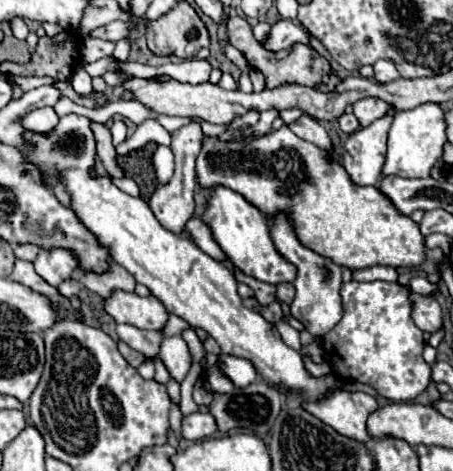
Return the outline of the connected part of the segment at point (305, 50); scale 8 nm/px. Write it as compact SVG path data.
M230 17L230 19L228 19L228 39L230 39L230 43L232 43L238 51L244 53L246 61L266 77L266 87L268 87L268 89L274 89L274 87L284 85L284 83L298 83L298 85L306 85L306 87L316 87L316 85L320 85L322 77L328 75L330 69L332 69L330 63L328 63L322 55L318 55L312 47L308 47L308 45L294 45L289 51L281 53L266 51L266 49L254 39L252 27L250 27L248 21L242 19L242 17Z

